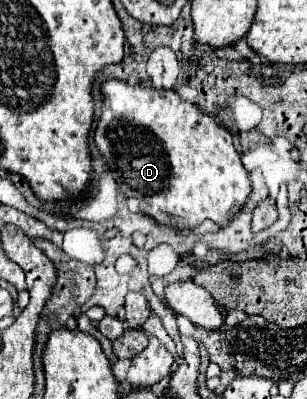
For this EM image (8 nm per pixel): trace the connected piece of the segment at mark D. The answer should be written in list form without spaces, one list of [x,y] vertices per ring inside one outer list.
[[[117,78],[105,80],[101,94],[103,108],[95,128],[95,144],[121,192],[127,198],[137,198],[141,212],[167,226],[193,230],[203,220],[225,226],[231,216],[243,208],[251,192],[249,174],[241,164],[241,154],[233,146],[233,136],[227,128],[219,126],[213,116],[201,112],[195,104],[185,102],[175,90],[157,90],[143,84],[129,86],[125,80]]]

